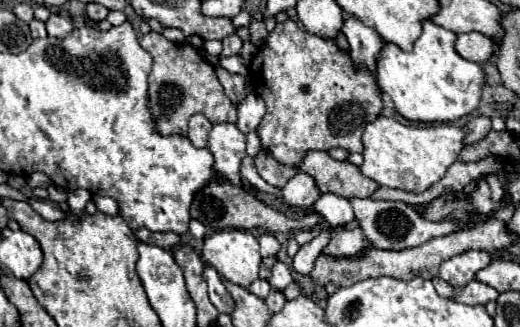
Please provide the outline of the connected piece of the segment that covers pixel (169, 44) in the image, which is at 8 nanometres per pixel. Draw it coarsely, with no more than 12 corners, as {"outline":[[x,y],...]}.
{"outline":[[142,35],[152,55],[150,111],[158,133],[188,119],[236,121],[200,49]]}

